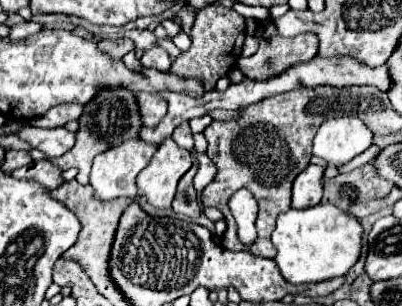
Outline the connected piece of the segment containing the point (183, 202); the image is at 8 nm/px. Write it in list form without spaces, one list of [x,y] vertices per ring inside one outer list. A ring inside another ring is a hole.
[[[197,164],[186,172],[186,175],[180,179],[178,183],[178,191],[176,191],[176,197],[174,197],[174,203],[172,203],[172,209],[176,213],[184,213],[188,217],[198,217],[200,215],[200,207],[198,207],[198,193],[192,185],[192,179],[196,174],[198,168]]]

